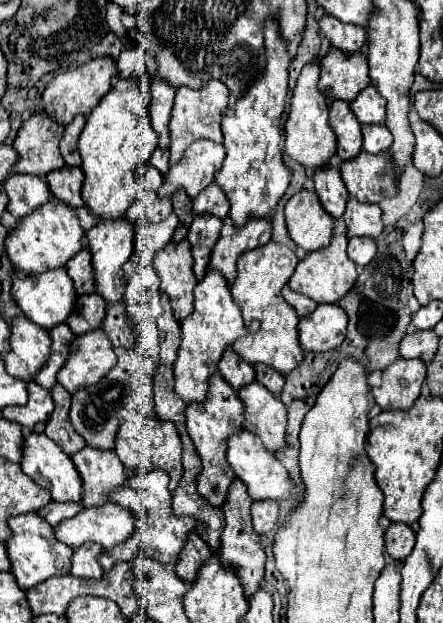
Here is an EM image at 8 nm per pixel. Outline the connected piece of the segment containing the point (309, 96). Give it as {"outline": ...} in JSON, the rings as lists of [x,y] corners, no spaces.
{"outline":[[[315,58],[311,64],[307,64],[301,70],[301,76],[293,90],[289,118],[285,124],[285,152],[293,160],[297,160],[299,164],[309,166],[309,168],[319,168],[319,166],[327,164],[329,158],[335,154],[335,134],[329,126],[327,98],[317,86],[319,78],[321,78],[321,66],[319,66],[319,58]]]}

